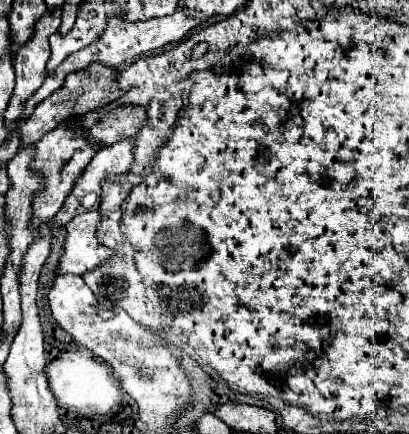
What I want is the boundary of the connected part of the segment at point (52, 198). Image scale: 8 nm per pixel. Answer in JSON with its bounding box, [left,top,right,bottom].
[33,122,97,226]

